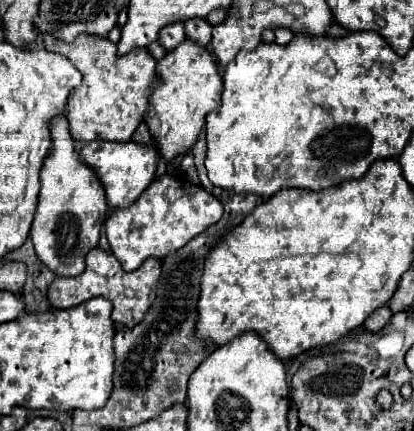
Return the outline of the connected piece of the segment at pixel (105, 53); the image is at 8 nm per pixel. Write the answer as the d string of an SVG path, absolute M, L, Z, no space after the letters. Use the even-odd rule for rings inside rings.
M47 32L43 34L43 44L47 50L65 56L83 74L83 84L71 90L71 98L67 100L71 134L77 140L131 140L143 122L151 90L159 82L157 60L149 50L135 48L131 54L117 56L117 44L93 34L81 34L75 42L61 42Z

